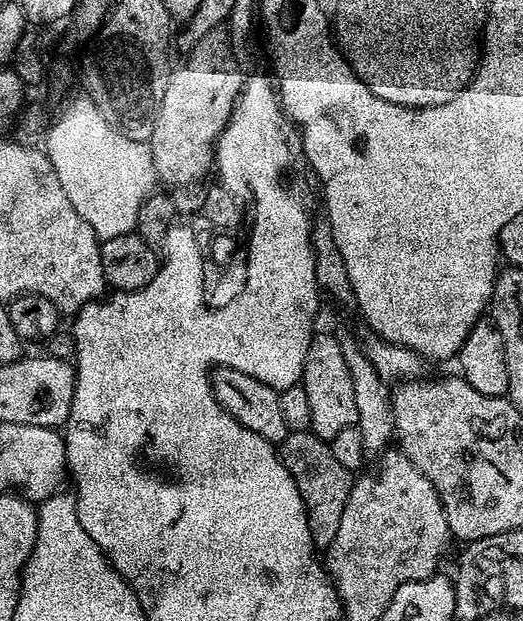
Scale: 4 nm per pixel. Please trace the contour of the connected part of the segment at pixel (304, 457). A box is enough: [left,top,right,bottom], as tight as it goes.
[279,430,354,549]

